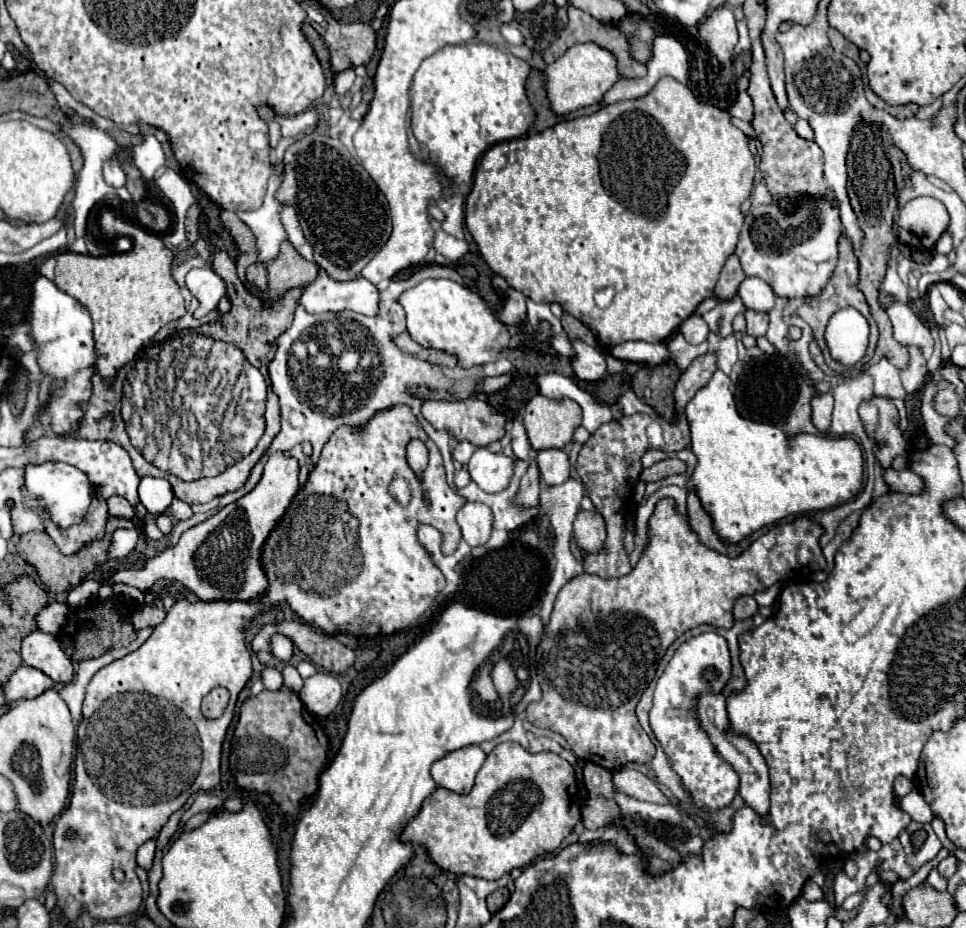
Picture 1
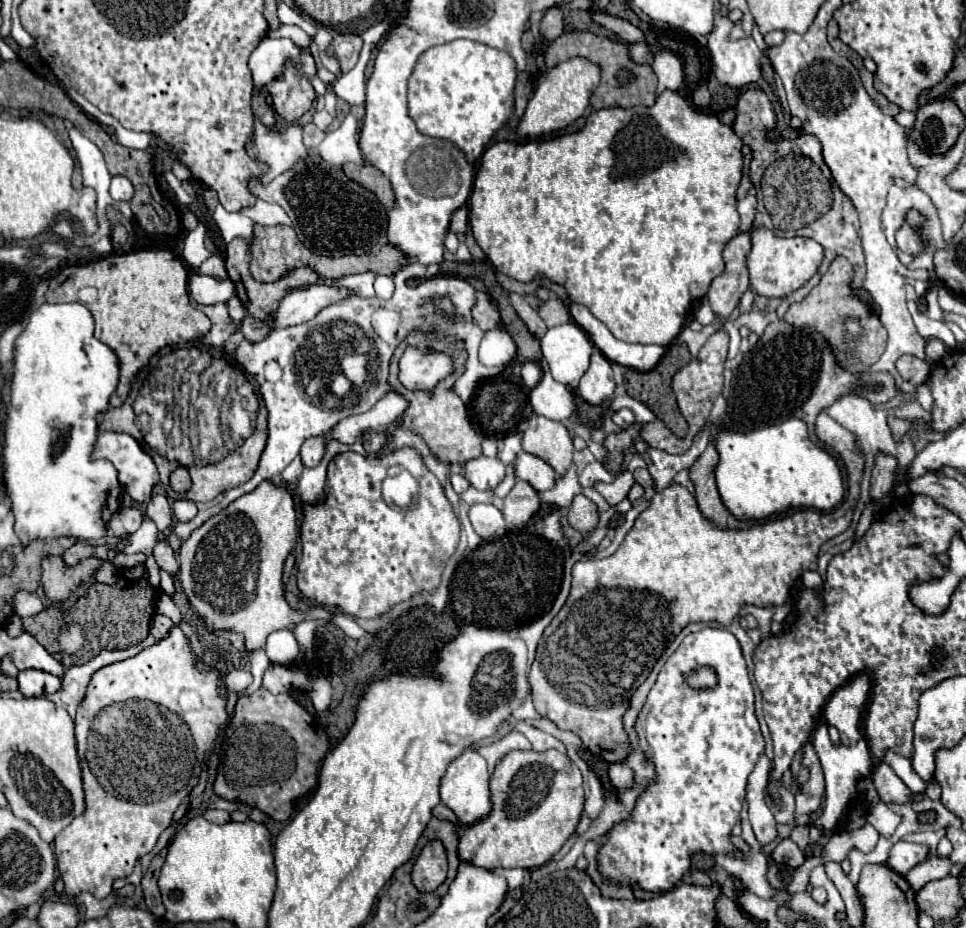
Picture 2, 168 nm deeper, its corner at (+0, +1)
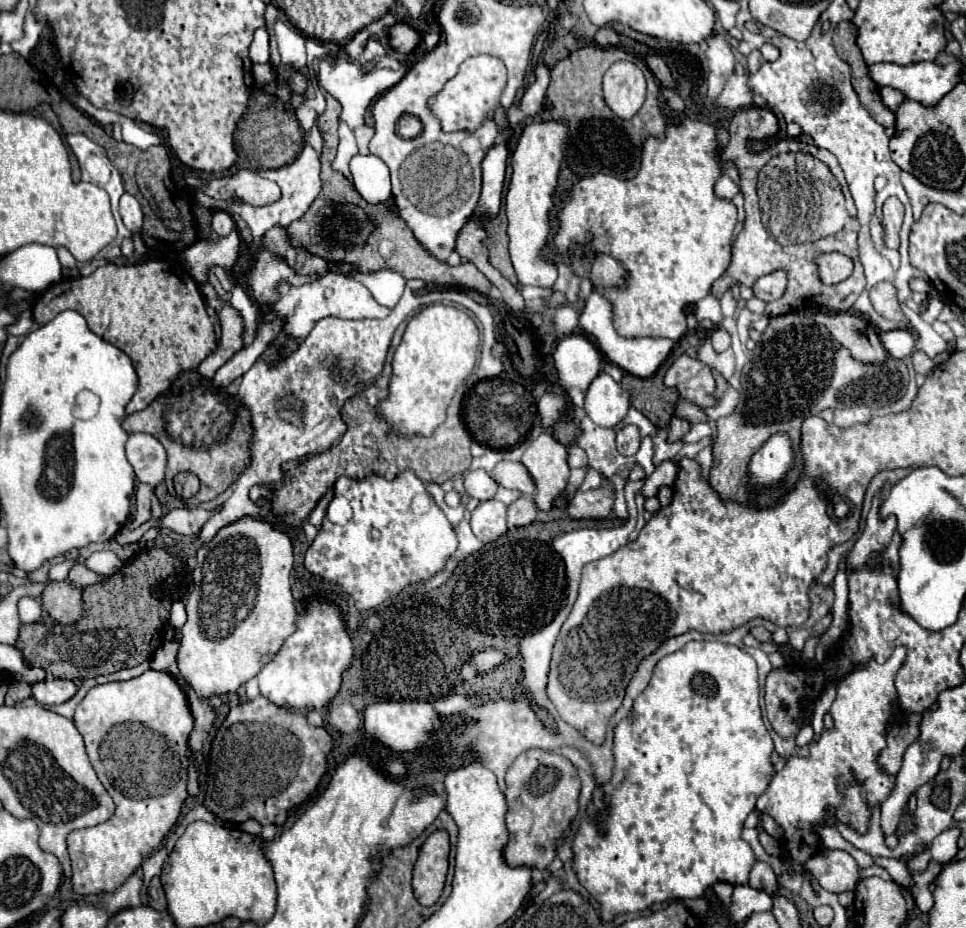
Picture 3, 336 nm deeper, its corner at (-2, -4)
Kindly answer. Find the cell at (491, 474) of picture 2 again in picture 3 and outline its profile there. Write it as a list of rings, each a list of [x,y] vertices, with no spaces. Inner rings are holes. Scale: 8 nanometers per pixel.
[[[475,469],[469,471],[465,475],[465,491],[469,497],[475,497],[479,501],[487,501],[493,499],[493,495],[497,493],[497,481],[483,469]]]

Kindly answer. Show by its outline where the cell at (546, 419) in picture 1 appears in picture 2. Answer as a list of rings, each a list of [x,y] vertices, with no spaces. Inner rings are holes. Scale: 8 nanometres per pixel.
[[[533,414],[527,420],[527,430],[523,432],[523,450],[545,460],[563,478],[573,458],[573,442],[567,428],[561,422]]]

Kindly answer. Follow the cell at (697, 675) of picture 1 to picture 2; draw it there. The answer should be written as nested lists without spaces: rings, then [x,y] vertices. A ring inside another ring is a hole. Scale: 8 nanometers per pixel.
[[[705,628],[705,630],[699,630],[699,632],[693,632],[689,636],[685,636],[685,640],[681,642],[681,646],[673,652],[673,656],[663,664],[659,676],[657,676],[657,682],[653,684],[649,696],[647,696],[647,702],[645,706],[641,708],[639,716],[637,716],[637,722],[635,722],[635,732],[639,736],[639,744],[647,756],[647,760],[653,762],[655,766],[655,782],[645,786],[643,792],[639,794],[639,798],[635,800],[635,808],[631,812],[631,816],[619,824],[615,824],[609,832],[607,832],[607,842],[601,846],[601,850],[597,852],[597,864],[599,864],[599,872],[603,876],[605,882],[615,882],[615,884],[623,884],[623,886],[639,886],[641,890],[647,890],[647,892],[655,892],[655,894],[661,894],[661,892],[667,892],[671,890],[689,870],[691,870],[691,856],[697,854],[697,852],[705,852],[705,854],[735,854],[737,858],[745,858],[729,840],[731,836],[731,830],[733,826],[739,822],[739,812],[741,812],[741,806],[743,806],[743,800],[745,800],[745,792],[747,792],[747,778],[749,774],[753,772],[755,764],[757,764],[757,758],[765,752],[765,740],[763,740],[763,734],[759,730],[759,722],[755,718],[755,708],[753,708],[753,684],[751,684],[751,678],[749,678],[749,670],[747,670],[747,664],[745,664],[745,658],[743,658],[743,652],[741,652],[741,644],[737,642],[737,638],[727,632],[727,630],[721,630],[721,628]],[[707,672],[713,672],[715,674],[715,680],[705,680],[703,674]]]

